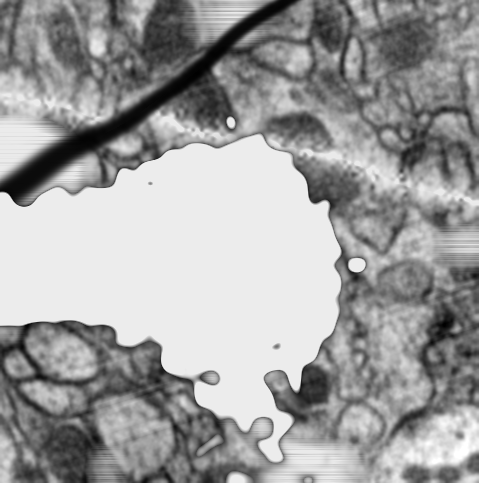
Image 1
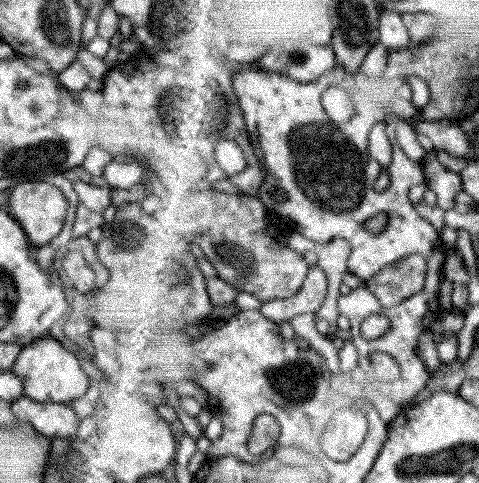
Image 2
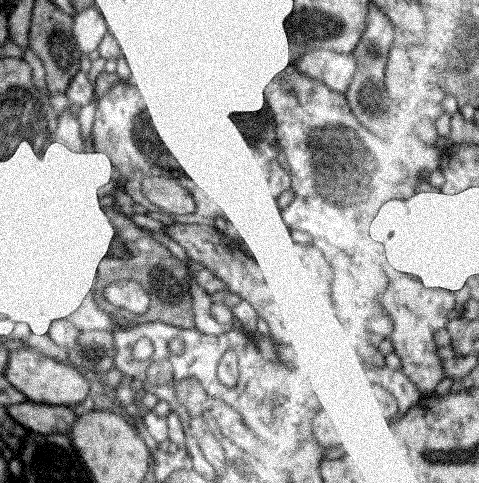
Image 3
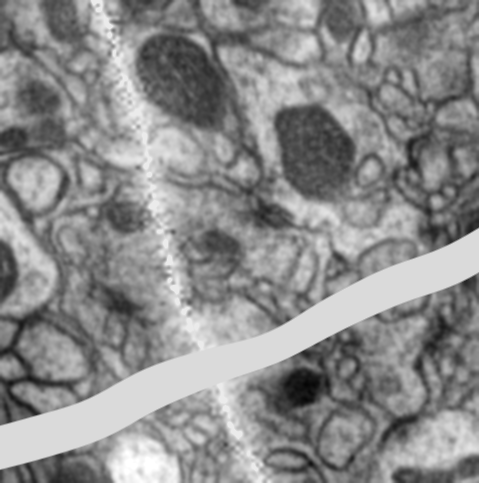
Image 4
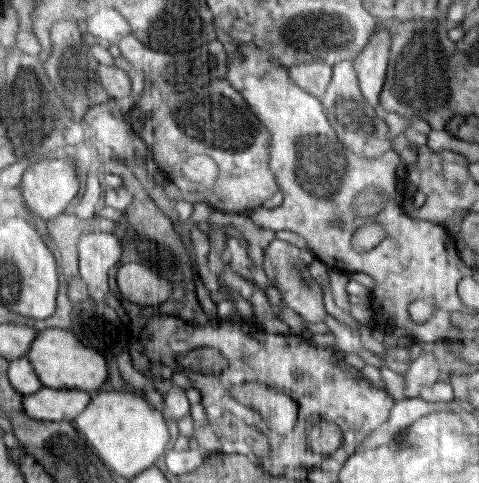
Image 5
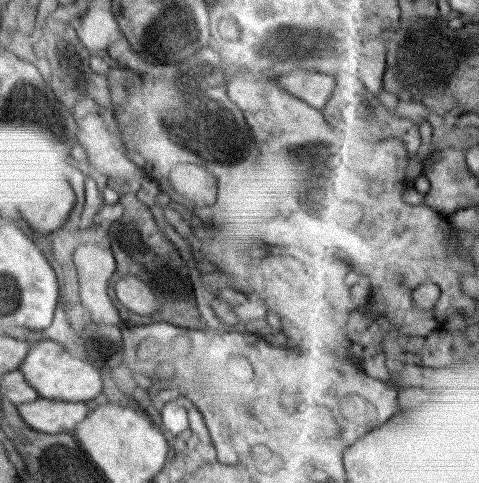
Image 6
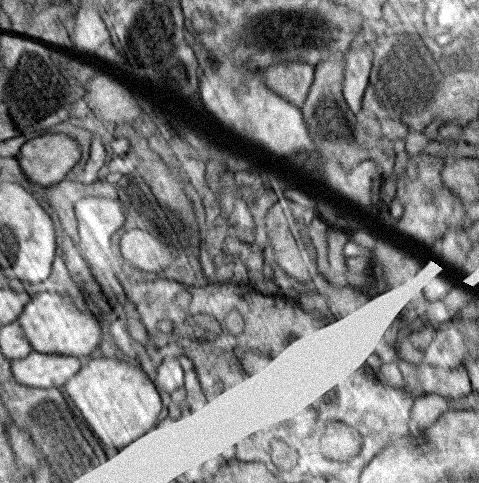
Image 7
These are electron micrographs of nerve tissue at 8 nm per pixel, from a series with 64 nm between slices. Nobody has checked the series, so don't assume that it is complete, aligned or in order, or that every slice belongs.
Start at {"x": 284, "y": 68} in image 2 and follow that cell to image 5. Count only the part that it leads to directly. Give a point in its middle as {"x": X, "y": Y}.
{"x": 314, "y": 79}

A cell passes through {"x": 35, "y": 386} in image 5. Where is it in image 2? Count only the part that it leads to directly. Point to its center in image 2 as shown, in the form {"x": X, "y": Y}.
{"x": 8, "y": 387}

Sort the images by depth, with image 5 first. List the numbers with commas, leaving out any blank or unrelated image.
5, 7, 6, 3, 1, 4, 2

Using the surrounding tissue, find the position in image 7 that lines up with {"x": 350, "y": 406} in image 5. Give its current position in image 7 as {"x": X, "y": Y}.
{"x": 369, "y": 409}

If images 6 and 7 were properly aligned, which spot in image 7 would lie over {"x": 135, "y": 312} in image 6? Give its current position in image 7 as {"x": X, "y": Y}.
{"x": 140, "y": 267}

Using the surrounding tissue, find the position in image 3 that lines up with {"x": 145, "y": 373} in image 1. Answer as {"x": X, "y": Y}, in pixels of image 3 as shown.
{"x": 127, "y": 395}

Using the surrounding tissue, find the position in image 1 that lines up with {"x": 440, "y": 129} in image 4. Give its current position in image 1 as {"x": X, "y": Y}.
{"x": 433, "y": 141}

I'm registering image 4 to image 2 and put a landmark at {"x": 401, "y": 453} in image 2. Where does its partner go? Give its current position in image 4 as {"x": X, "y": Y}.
{"x": 400, "y": 465}

